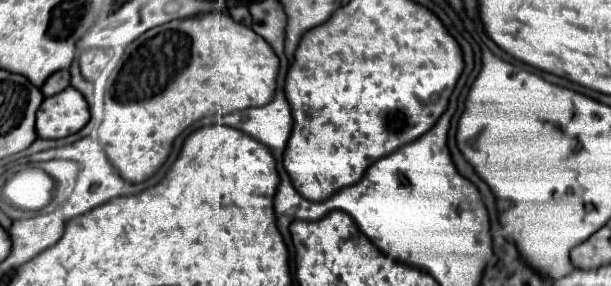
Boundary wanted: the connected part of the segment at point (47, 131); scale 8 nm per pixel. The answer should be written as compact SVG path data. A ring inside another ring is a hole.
M67 87L65 91L47 97L37 111L37 135L41 139L61 139L81 131L89 121L89 107L85 97Z

